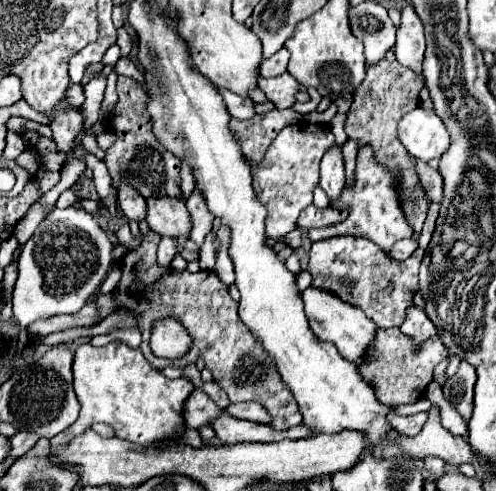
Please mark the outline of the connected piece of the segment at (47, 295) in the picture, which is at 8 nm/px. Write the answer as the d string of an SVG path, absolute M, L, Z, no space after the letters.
M71 205L67 209L53 209L41 225L35 229L31 239L23 245L19 257L19 277L13 289L13 317L19 323L35 323L39 319L49 319L53 315L63 313L77 313L89 299L93 299L105 281L109 267L113 263L113 243L105 229L95 221L93 213L85 211L83 207Z

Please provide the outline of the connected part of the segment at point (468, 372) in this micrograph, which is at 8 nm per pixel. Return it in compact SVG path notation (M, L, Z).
M461 361L461 367L459 371L447 381L443 393L445 393L445 399L447 395L453 395L451 399L451 405L461 413L461 417L469 423L471 419L471 411L473 411L473 387L475 387L475 369L467 363L467 361Z

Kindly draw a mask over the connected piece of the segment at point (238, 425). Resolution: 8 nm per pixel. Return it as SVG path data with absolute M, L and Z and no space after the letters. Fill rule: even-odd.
M227 413L217 417L211 427L215 429L221 445L235 445L235 443L263 443L263 441L283 441L283 439L303 439L311 437L311 429L301 423L287 431L275 431L271 425L255 423L255 421L241 421Z

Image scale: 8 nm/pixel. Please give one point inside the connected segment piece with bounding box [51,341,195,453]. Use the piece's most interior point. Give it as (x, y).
(115, 385)

